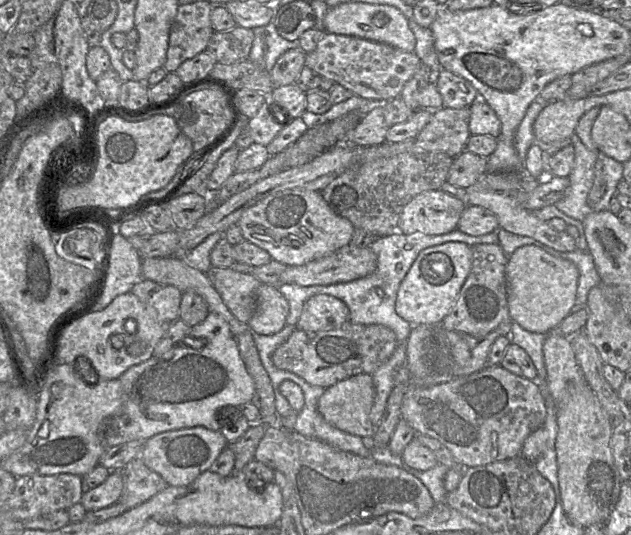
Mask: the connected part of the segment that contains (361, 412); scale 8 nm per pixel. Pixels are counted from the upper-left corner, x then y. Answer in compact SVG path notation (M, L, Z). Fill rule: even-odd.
M361 373L325 388L319 398L317 409L326 421L336 428L360 437L373 437L377 428L372 424L369 414L374 397L375 387L372 375Z

